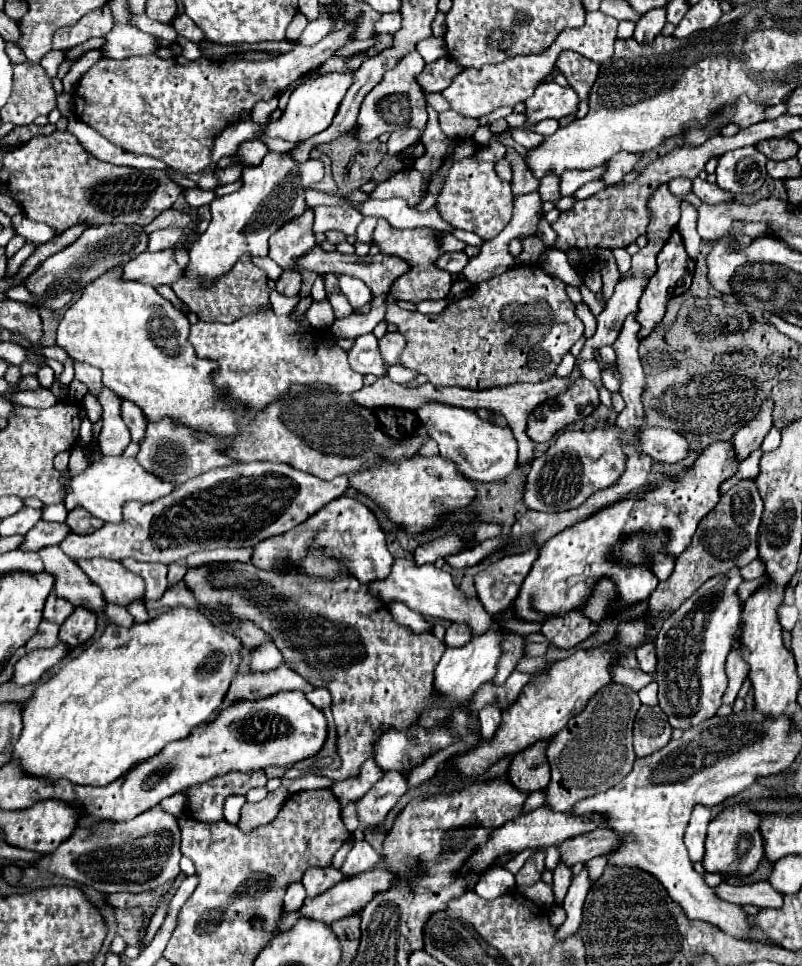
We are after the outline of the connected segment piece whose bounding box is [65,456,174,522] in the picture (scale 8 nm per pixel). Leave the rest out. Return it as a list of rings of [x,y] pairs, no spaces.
[[[102,456],[100,460],[92,462],[90,468],[82,474],[76,474],[71,478],[71,491],[67,493],[65,506],[68,511],[82,506],[92,516],[104,520],[104,522],[120,522],[122,520],[122,506],[130,500],[138,502],[154,502],[174,490],[174,482],[162,480],[156,474],[144,470],[136,458],[126,456]]]

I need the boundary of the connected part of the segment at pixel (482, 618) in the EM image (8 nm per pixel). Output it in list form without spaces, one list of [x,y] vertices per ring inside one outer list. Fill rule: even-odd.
[[[398,558],[392,566],[392,572],[386,580],[380,582],[372,582],[368,584],[370,592],[378,598],[382,598],[384,602],[404,602],[410,610],[420,612],[424,616],[432,616],[432,618],[442,618],[448,622],[456,622],[456,624],[466,624],[472,630],[472,636],[480,636],[484,632],[490,630],[490,626],[494,624],[494,616],[490,616],[482,602],[478,598],[470,598],[468,594],[464,594],[460,588],[454,586],[452,576],[444,570],[438,570],[434,564],[424,564],[424,566],[416,566],[412,560],[406,558]]]

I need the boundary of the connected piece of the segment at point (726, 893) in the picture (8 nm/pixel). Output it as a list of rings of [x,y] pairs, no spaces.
[[[720,882],[714,892],[718,898],[738,906],[756,904],[760,908],[780,908],[784,904],[784,894],[774,890],[768,882],[756,882],[748,886],[730,886],[728,882]]]

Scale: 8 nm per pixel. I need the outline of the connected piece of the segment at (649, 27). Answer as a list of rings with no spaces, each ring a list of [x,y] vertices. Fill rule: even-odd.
[[[656,8],[650,10],[642,16],[642,22],[636,24],[634,28],[634,40],[638,44],[650,44],[664,28],[666,24],[666,10],[664,8]]]

